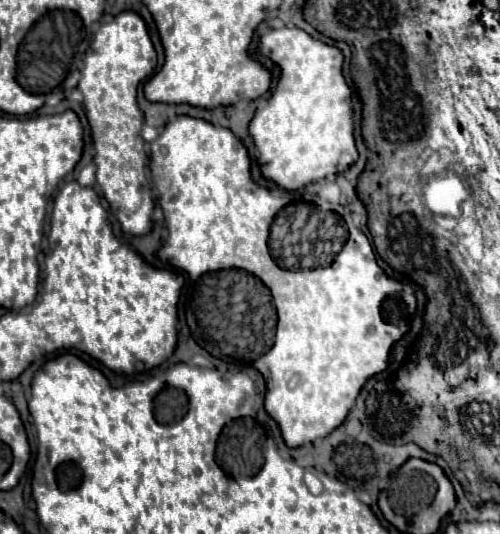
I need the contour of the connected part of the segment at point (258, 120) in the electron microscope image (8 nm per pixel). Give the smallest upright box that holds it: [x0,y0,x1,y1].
[248,27,356,191]

